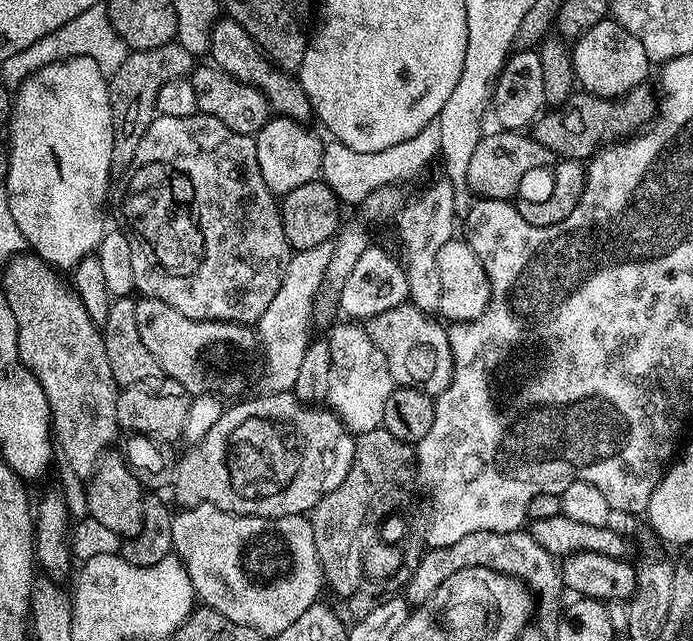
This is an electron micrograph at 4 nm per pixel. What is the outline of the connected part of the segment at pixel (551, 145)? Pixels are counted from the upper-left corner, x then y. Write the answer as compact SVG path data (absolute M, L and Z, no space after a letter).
M648 82L639 84L619 98L605 98L583 90L577 91L568 99L563 111L545 111L535 121L534 139L546 146L546 150L550 150L553 157L587 162L601 148L631 138L645 126L652 124L658 112L658 100L657 97L652 97L650 85Z

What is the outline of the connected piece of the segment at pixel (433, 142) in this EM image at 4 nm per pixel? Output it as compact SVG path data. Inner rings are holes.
M435 123L426 125L414 138L406 142L398 142L398 146L390 146L386 150L358 151L352 150L344 143L331 139L323 150L323 166L321 179L328 184L343 203L363 203L370 193L379 188L393 186L403 176L418 173L432 159L438 156L438 128Z

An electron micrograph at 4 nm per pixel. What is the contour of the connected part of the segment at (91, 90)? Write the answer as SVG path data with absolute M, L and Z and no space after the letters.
M76 56L42 66L14 92L12 119L6 125L10 214L14 214L14 222L18 222L28 248L60 270L71 270L82 257L93 255L106 231L104 199L108 196L108 179L114 176L114 118L108 82L109 77L99 69L98 61Z

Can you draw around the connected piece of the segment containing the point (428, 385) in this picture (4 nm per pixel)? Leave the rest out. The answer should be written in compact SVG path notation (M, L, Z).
M405 302L372 316L366 321L366 327L374 346L382 350L393 381L399 387L417 388L435 398L441 396L450 386L452 351L448 341L448 328L439 319L418 310L411 302Z

